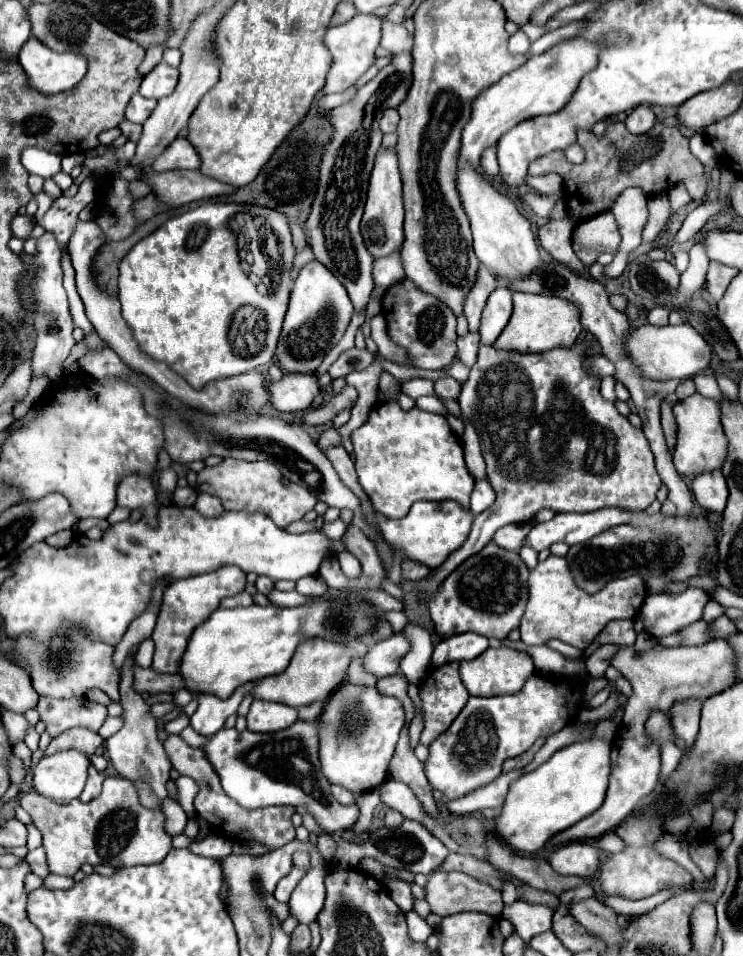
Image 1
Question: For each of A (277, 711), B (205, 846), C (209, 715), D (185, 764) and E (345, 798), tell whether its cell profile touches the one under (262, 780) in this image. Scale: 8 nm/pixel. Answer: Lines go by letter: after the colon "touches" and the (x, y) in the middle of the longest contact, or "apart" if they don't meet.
A: touches (272, 732)
B: apart
C: touches (216, 731)
D: touches (232, 797)
E: touches (337, 800)

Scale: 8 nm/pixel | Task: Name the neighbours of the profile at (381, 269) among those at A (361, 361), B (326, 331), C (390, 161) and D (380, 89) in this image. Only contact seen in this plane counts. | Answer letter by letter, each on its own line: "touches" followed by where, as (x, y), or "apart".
A: apart
B: apart
C: touches (386, 254)
D: touches (371, 273)

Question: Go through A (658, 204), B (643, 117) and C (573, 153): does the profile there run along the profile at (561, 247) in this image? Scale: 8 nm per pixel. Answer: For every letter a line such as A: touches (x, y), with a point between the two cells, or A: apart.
A: touches (657, 194)
B: touches (639, 134)
C: touches (583, 153)

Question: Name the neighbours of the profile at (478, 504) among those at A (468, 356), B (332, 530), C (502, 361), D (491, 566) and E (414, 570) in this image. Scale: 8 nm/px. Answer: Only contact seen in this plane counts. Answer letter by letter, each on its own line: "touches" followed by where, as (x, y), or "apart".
A: apart
B: apart
C: touches (494, 499)
D: apart
E: apart

